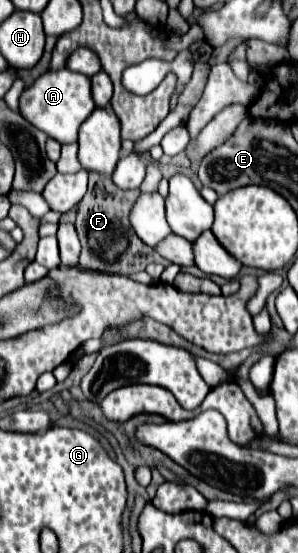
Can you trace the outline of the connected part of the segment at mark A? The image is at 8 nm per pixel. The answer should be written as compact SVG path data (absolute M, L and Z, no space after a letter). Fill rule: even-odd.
M68 68L42 74L30 88L24 90L20 98L20 114L60 144L78 142L78 128L94 112L94 108L96 104L92 100L90 78L84 74L76 74Z

